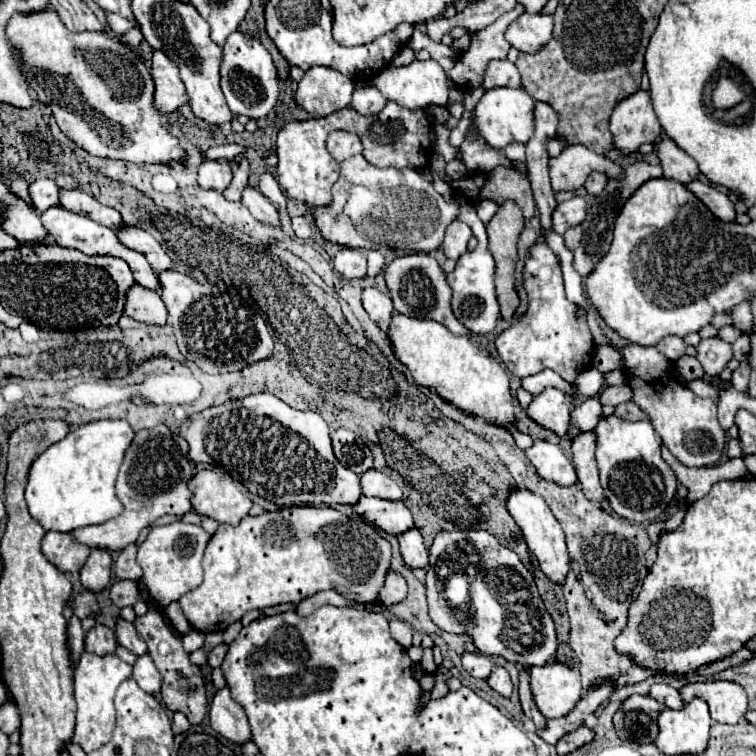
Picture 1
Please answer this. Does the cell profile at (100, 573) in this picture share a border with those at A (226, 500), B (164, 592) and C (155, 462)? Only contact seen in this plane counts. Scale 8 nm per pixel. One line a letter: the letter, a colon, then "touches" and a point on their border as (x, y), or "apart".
A: apart
B: apart
C: touches (101, 547)

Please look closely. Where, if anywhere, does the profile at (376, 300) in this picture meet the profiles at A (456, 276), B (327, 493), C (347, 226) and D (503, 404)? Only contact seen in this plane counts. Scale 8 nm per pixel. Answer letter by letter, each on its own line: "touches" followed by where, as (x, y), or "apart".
A: apart
B: apart
C: apart
D: touches (390, 322)

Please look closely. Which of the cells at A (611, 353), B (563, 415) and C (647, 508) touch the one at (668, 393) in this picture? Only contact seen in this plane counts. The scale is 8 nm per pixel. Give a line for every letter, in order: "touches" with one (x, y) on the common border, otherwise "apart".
A: touches (623, 358)
B: apart
C: touches (655, 431)

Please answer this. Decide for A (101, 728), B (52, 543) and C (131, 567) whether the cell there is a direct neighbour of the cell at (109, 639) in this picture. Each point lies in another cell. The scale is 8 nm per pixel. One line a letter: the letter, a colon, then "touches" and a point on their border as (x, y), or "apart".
A: touches (98, 653)
B: apart
C: apart

